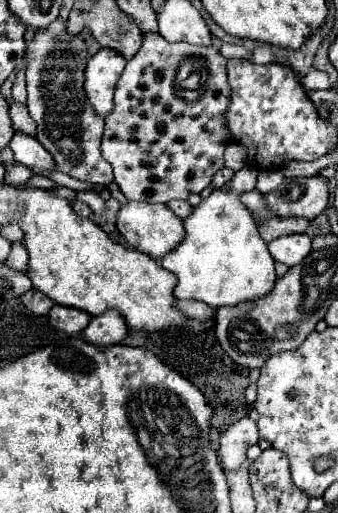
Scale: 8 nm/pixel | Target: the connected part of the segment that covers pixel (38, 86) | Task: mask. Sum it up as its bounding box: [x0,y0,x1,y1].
[27,17,113,185]

